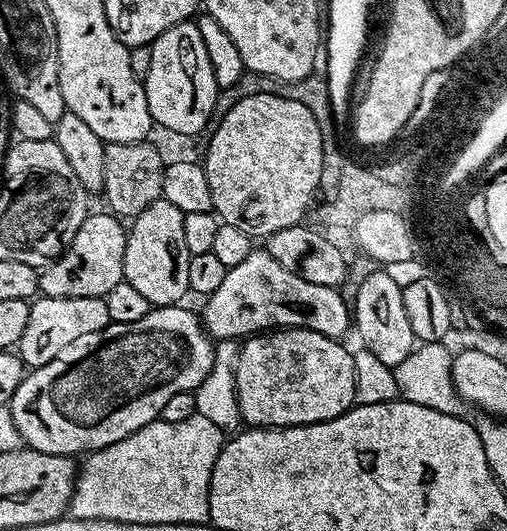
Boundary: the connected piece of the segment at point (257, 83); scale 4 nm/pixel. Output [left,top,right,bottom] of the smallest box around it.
[205,71,347,202]

